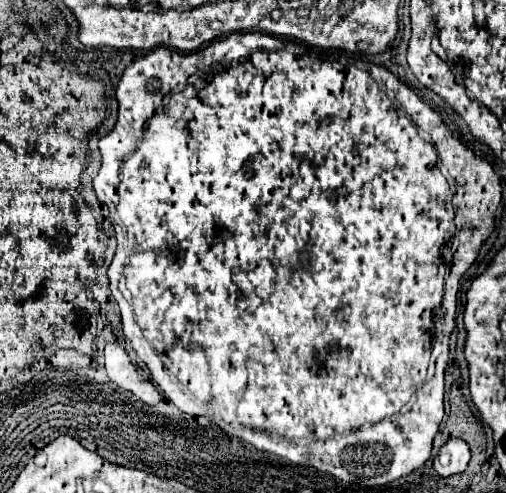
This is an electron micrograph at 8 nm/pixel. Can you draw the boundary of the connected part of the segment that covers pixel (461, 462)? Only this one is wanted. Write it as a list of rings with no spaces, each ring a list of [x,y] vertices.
[[[451,438],[435,456],[433,466],[439,476],[451,476],[463,472],[469,464],[469,458],[469,446],[461,438]]]

